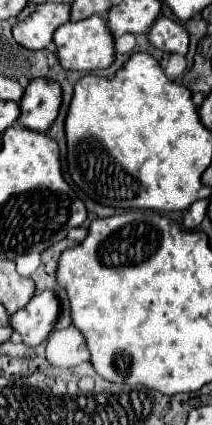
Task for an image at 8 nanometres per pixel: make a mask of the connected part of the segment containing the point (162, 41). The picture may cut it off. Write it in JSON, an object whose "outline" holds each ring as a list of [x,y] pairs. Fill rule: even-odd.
{"outline":[[[159,18],[151,32],[149,32],[149,40],[165,50],[165,52],[177,52],[177,54],[187,54],[187,46],[189,46],[189,32],[175,20],[169,18]]]}

